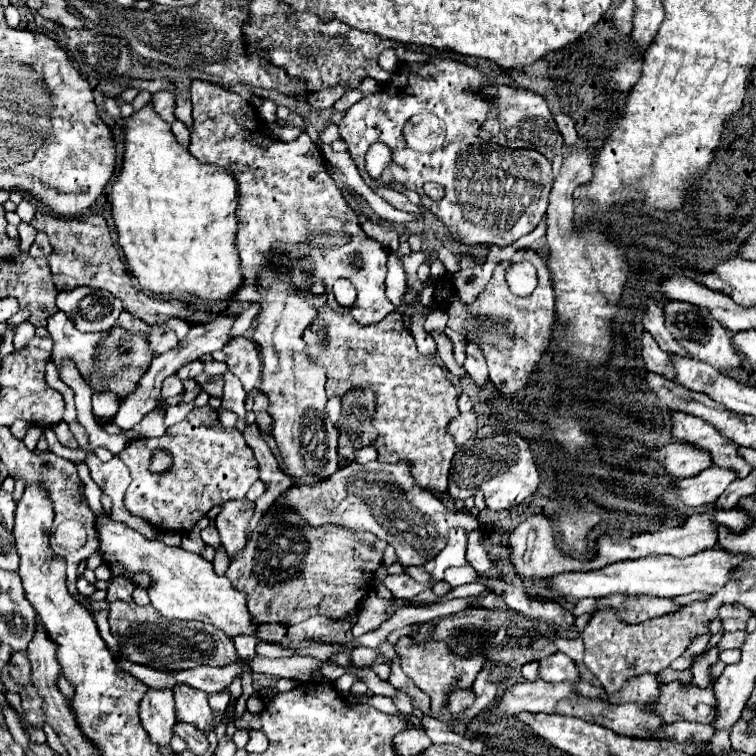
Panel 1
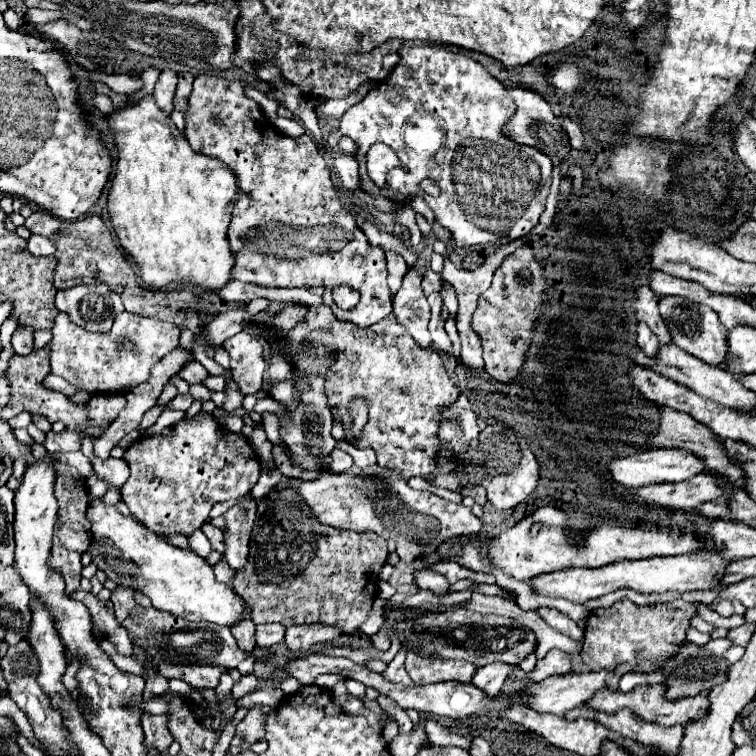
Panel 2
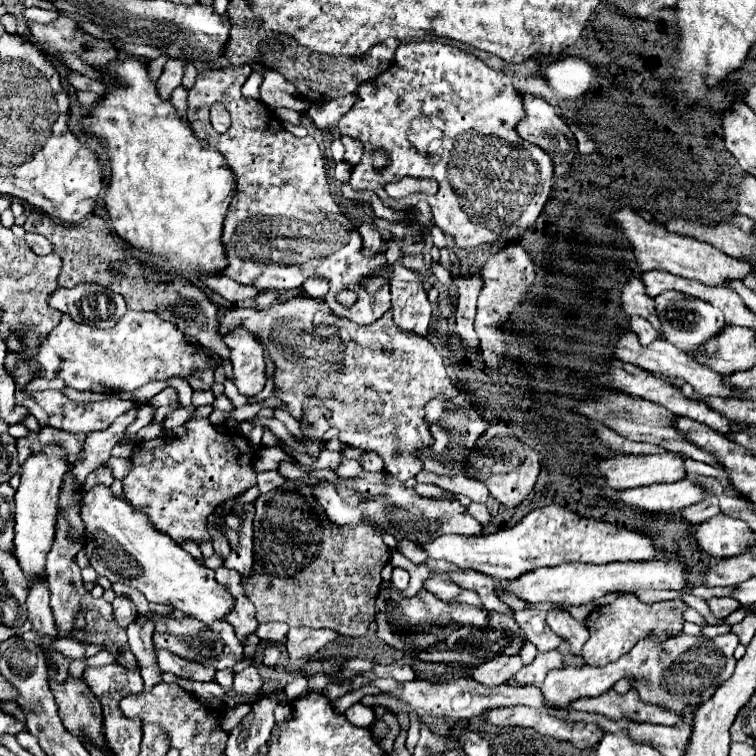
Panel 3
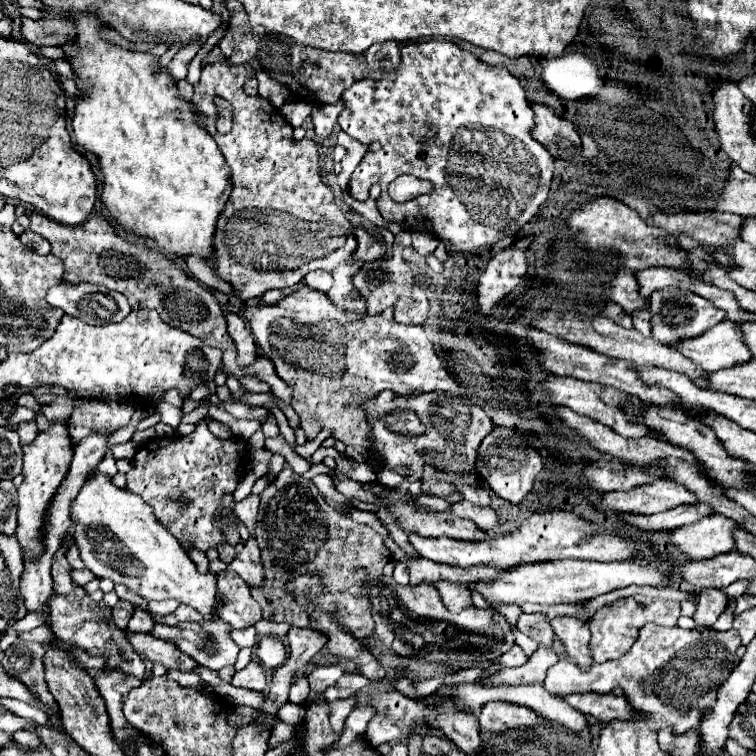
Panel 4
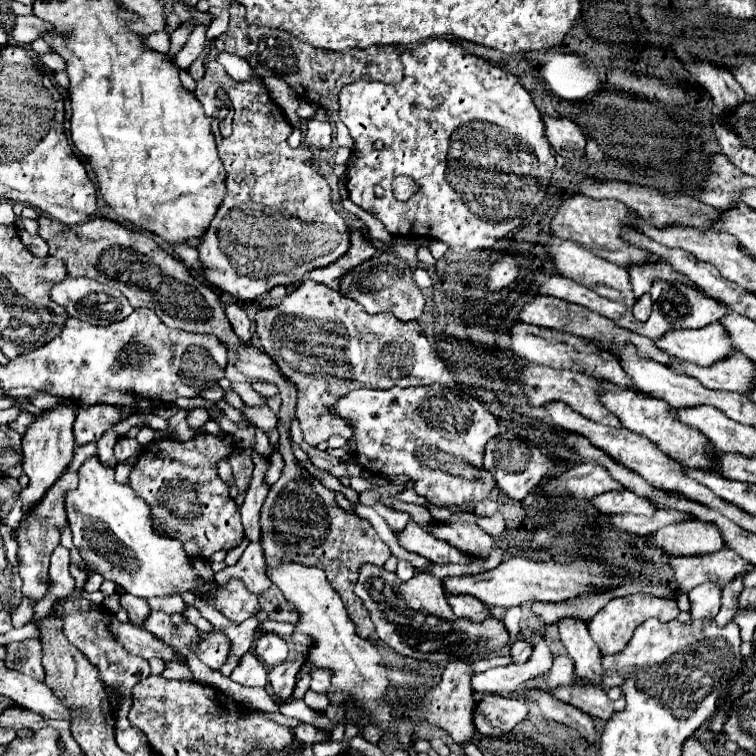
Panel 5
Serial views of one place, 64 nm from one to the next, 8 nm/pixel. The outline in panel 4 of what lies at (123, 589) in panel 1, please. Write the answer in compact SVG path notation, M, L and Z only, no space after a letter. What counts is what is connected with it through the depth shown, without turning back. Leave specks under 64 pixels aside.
M120 600L116 604L116 608L112 610L112 616L114 616L114 622L118 628L126 628L130 616L132 616L132 604L126 602L126 600Z

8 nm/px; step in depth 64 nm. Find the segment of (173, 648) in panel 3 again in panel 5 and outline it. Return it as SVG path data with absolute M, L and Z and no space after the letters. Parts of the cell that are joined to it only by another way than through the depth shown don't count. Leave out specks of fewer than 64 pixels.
M214 630L214 632L210 632L210 634L204 634L204 632L202 632L200 636L202 636L202 642L200 642L200 646L194 648L194 652L198 654L198 658L200 658L208 668L218 670L218 668L224 664L226 656L228 656L228 650L230 650L230 640L228 640L228 636L226 636L224 632L220 632L220 630Z

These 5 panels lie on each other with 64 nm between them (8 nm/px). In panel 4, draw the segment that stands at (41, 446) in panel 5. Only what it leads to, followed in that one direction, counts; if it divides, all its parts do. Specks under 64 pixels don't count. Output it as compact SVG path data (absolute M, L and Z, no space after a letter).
M50 420L48 428L44 432L38 432L38 436L26 444L24 448L24 482L18 488L18 528L16 536L26 556L38 556L42 550L42 528L44 528L44 512L48 510L48 502L54 496L56 488L60 486L60 480L68 472L68 464L72 462L72 438L68 434L68 420Z

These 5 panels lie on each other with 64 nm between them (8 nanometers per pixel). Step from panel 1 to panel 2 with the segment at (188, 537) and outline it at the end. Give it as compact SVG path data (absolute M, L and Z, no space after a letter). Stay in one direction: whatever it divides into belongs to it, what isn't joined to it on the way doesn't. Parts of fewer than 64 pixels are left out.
M196 530L196 532L190 536L190 548L192 548L196 554L200 554L202 558L208 558L208 554L212 552L212 546L210 546L210 542L208 542L208 538L206 538L206 534L204 534L202 530Z

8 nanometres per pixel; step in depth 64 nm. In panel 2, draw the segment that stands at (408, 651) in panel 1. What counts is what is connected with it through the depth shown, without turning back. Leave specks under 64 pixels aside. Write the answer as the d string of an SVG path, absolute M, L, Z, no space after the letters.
M418 654L406 656L406 670L416 684L430 682L470 682L476 670L474 664L466 660L438 660L438 658L422 658Z

